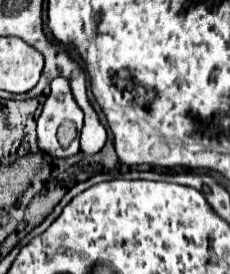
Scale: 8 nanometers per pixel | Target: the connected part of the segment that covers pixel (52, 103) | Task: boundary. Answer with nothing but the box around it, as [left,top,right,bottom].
[37,78,83,158]

